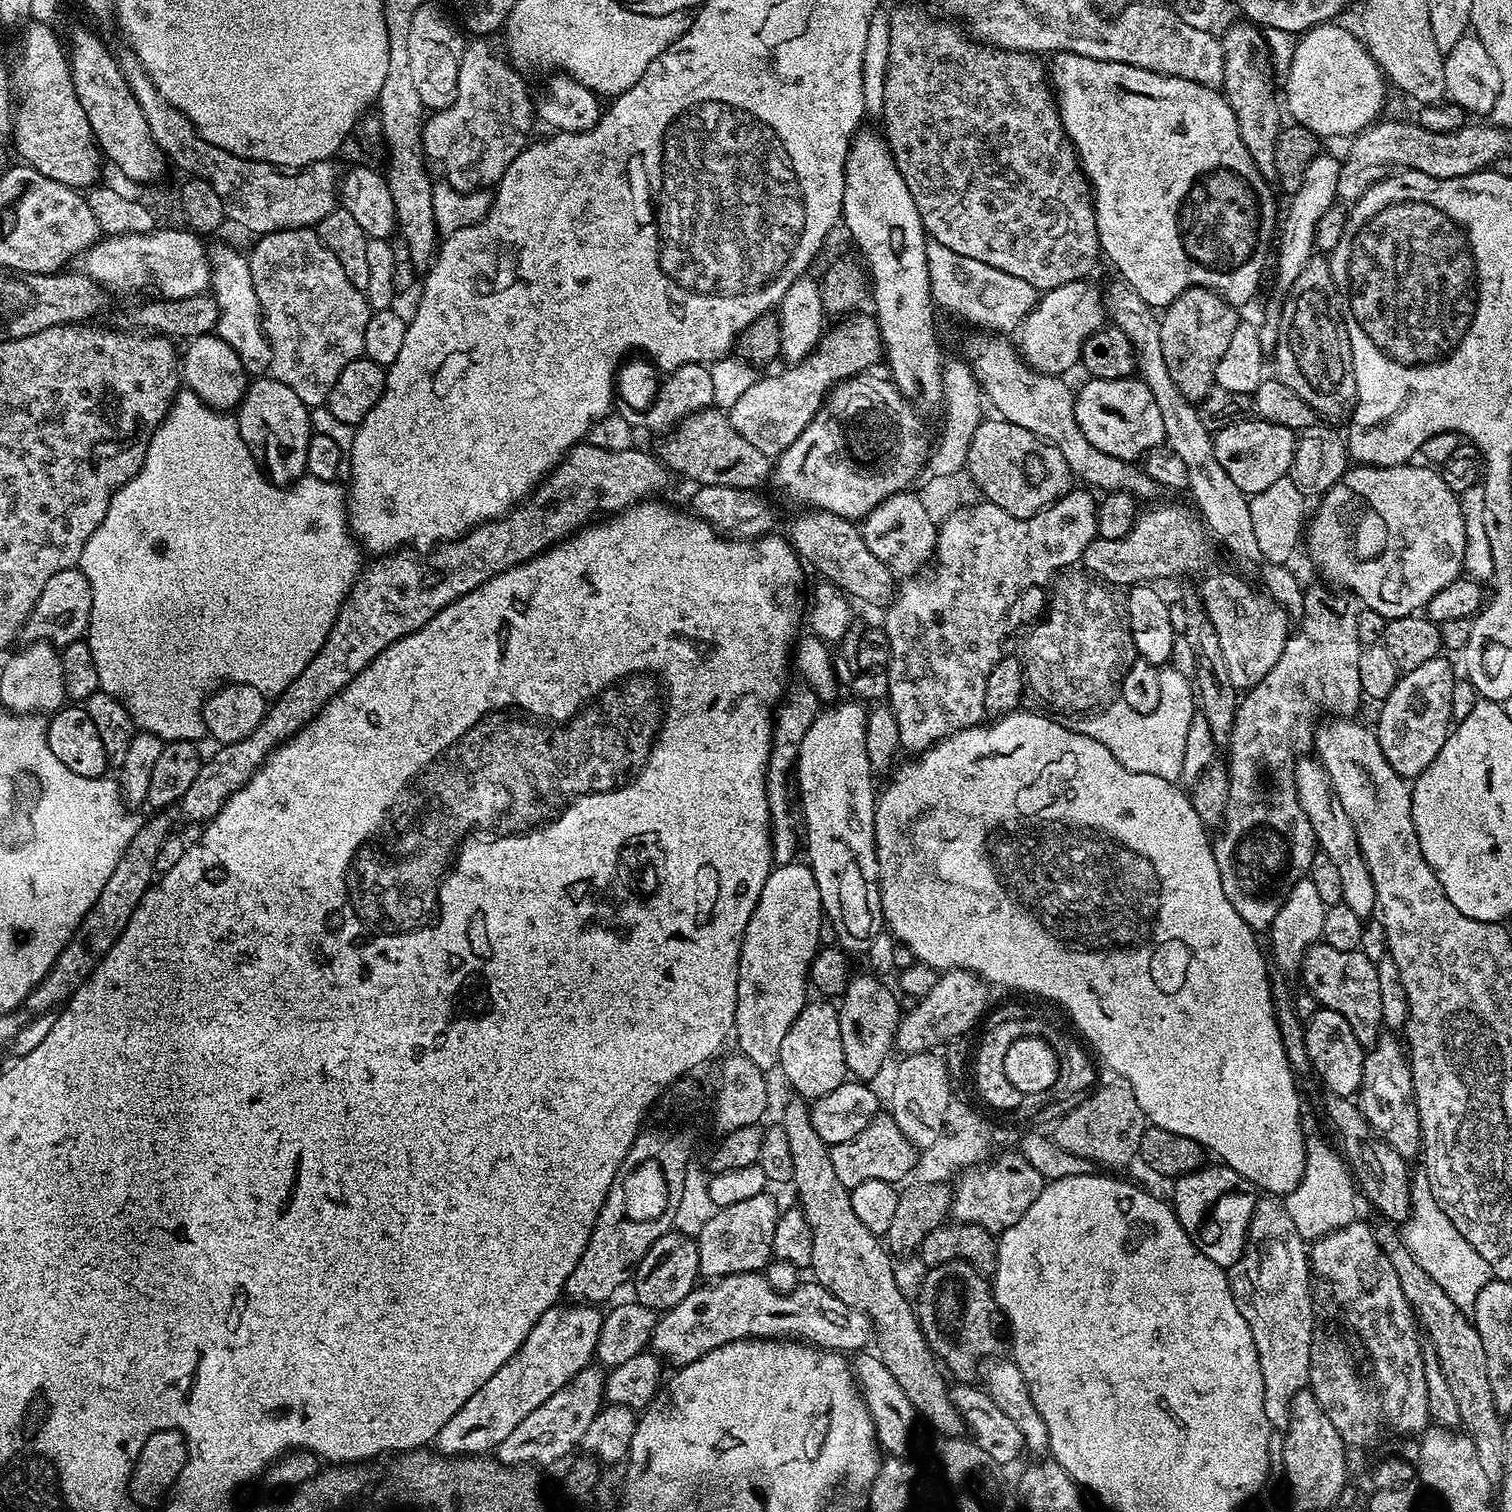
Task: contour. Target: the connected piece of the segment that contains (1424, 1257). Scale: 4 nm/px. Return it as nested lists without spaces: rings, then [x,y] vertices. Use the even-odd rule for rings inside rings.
[[[1413,1167],[1410,1175],[1412,1210],[1402,1224],[1402,1239],[1406,1250],[1410,1250],[1418,1266],[1422,1266],[1422,1270],[1426,1270],[1426,1274],[1430,1274],[1430,1278],[1434,1278],[1434,1282],[1438,1282],[1438,1286],[1446,1290],[1454,1306],[1470,1310],[1482,1286],[1486,1286],[1488,1281],[1493,1279],[1490,1266],[1486,1258],[1482,1258],[1482,1254],[1478,1254],[1478,1250],[1474,1250],[1474,1246],[1470,1246],[1470,1242],[1466,1242],[1462,1234],[1458,1234],[1458,1226],[1454,1226],[1454,1222],[1446,1218],[1446,1210],[1438,1206],[1438,1198],[1434,1198],[1434,1190],[1430,1190],[1430,1178],[1424,1167]]]

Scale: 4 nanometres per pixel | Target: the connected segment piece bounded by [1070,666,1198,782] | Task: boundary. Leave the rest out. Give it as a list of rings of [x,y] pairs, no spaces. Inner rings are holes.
[[[1172,667],[1160,668],[1162,698],[1158,710],[1150,714],[1138,714],[1122,702],[1112,702],[1095,714],[1077,715],[1076,721],[1070,724],[1072,731],[1102,742],[1102,746],[1106,746],[1106,750],[1110,750],[1110,754],[1114,754],[1114,758],[1126,766],[1126,770],[1179,781],[1182,750],[1186,750],[1186,734],[1190,731],[1192,717],[1197,715],[1198,700],[1194,695],[1193,681],[1189,677],[1187,680],[1178,669]]]

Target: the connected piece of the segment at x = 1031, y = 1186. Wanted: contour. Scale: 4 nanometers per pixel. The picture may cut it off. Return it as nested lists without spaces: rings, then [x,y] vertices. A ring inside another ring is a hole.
[[[1019,1154],[1000,1156],[993,1164],[969,1167],[961,1171],[960,1181],[954,1184],[952,1192],[951,1219],[961,1224],[977,1224],[987,1232],[999,1234],[1005,1232],[1034,1202],[1038,1202],[1038,1194],[1042,1194],[1045,1178],[1026,1162],[1026,1158]]]

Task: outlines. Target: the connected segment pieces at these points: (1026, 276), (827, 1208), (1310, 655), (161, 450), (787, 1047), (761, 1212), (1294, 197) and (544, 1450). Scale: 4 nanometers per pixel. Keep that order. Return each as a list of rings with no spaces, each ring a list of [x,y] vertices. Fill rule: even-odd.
[[[904,4],[901,8],[892,8],[889,18],[889,60],[885,68],[885,100],[882,120],[884,120],[884,128],[882,127],[882,135],[888,141],[888,148],[892,152],[894,162],[898,166],[898,170],[902,174],[902,178],[906,178],[906,190],[910,190],[910,198],[914,198],[914,206],[918,206],[918,214],[924,223],[924,231],[933,241],[940,243],[942,246],[949,247],[956,254],[964,255],[966,258],[974,258],[979,262],[984,262],[988,266],[996,267],[1006,274],[1013,275],[1015,278],[1022,278],[1028,282],[1030,286],[1037,290],[1047,290],[1049,288],[1057,288],[1058,286],[1066,286],[1066,282],[1074,282],[1075,280],[1083,280],[1091,277],[1092,267],[1096,264],[1096,259],[1101,259],[1100,251],[1100,235],[1096,229],[1096,210],[1094,201],[1089,195],[1090,185],[1080,167],[1080,160],[1076,157],[1076,150],[1072,146],[1072,141],[1068,139],[1064,133],[1064,127],[1060,121],[1060,110],[1056,106],[1053,89],[1050,87],[1049,77],[1046,75],[1046,68],[1039,64],[1037,57],[1030,52],[1012,52],[1002,48],[993,48],[982,46],[980,42],[969,39],[963,31],[956,32],[956,28],[952,24],[947,24],[947,19],[931,20],[922,9],[916,4]]]
[[[792,1098],[784,1113],[778,1116],[778,1123],[786,1130],[790,1141],[790,1154],[794,1158],[792,1184],[800,1191],[798,1206],[812,1227],[814,1250],[810,1272],[816,1275],[813,1276],[815,1283],[872,1320],[875,1343],[880,1343],[879,1358],[886,1370],[894,1374],[894,1382],[906,1390],[906,1398],[910,1398],[917,1413],[923,1419],[925,1416],[940,1431],[941,1437],[964,1436],[964,1419],[952,1401],[949,1381],[940,1377],[938,1357],[924,1337],[921,1317],[917,1309],[916,1312],[912,1309],[913,1301],[904,1298],[902,1291],[898,1290],[893,1257],[885,1241],[858,1222],[851,1191],[838,1182],[834,1162],[830,1162],[832,1149],[818,1138],[818,1130],[814,1130],[814,1122],[810,1122],[808,1109],[809,1105],[803,1099]]]
[[[1316,584],[1312,589],[1308,588],[1307,591],[1305,591],[1305,612],[1300,619],[1298,619],[1300,632],[1293,631],[1291,635],[1289,635],[1288,645],[1284,647],[1282,658],[1278,658],[1278,662],[1270,670],[1270,674],[1266,674],[1266,678],[1262,678],[1262,682],[1258,682],[1252,688],[1247,689],[1247,691],[1239,697],[1239,704],[1236,708],[1236,717],[1234,718],[1230,741],[1232,757],[1226,760],[1228,781],[1230,782],[1230,794],[1228,795],[1228,802],[1226,804],[1224,823],[1220,825],[1212,840],[1212,853],[1214,854],[1214,862],[1218,862],[1218,874],[1222,878],[1222,890],[1226,894],[1226,898],[1230,898],[1230,906],[1234,906],[1234,910],[1238,910],[1238,914],[1242,914],[1242,918],[1253,928],[1253,931],[1256,932],[1264,932],[1269,929],[1269,925],[1274,922],[1274,918],[1278,914],[1278,910],[1282,906],[1285,896],[1287,896],[1288,892],[1298,881],[1307,877],[1310,866],[1312,865],[1312,859],[1316,857],[1318,851],[1316,835],[1310,826],[1310,822],[1306,818],[1306,814],[1302,810],[1302,806],[1296,801],[1294,765],[1298,758],[1313,751],[1314,729],[1318,724],[1316,711],[1318,711],[1319,708],[1324,712],[1328,712],[1324,714],[1333,714],[1338,718],[1343,717],[1343,713],[1340,710],[1340,672],[1358,672],[1358,658],[1360,657],[1360,649],[1362,647],[1360,639],[1358,638],[1358,614],[1362,607],[1360,599],[1350,591],[1341,590],[1336,586],[1320,584]],[[1263,768],[1268,771],[1268,776],[1272,779],[1273,786],[1276,787],[1276,793],[1274,793],[1273,796],[1268,792],[1264,792],[1264,784],[1260,781],[1260,771],[1262,771]]]
[[[187,390],[177,391],[176,396],[172,399],[172,405],[168,407],[168,412],[164,416],[164,421],[161,422],[161,424],[157,426],[156,431],[152,433],[152,439],[148,441],[147,445],[148,449],[146,450],[144,464],[138,470],[135,478],[127,480],[126,483],[112,495],[110,498],[110,506],[106,510],[106,518],[102,518],[98,530],[94,530],[94,534],[90,534],[90,538],[86,542],[86,546],[82,550],[78,561],[78,567],[81,572],[86,574],[87,581],[90,582],[91,588],[91,621],[88,624],[86,639],[94,657],[95,669],[98,670],[100,688],[113,696],[119,696],[119,699],[123,702],[139,729],[152,732],[165,742],[169,740],[190,740],[194,742],[198,740],[198,737],[205,735],[202,699],[210,687],[219,685],[221,682],[231,682],[233,684],[249,684],[250,686],[254,686],[254,690],[265,694],[278,694],[282,690],[286,690],[286,686],[290,686],[290,682],[294,682],[294,678],[298,678],[298,674],[302,674],[302,670],[306,670],[310,658],[314,658],[314,654],[318,654],[322,642],[326,642],[326,638],[332,629],[332,624],[336,620],[340,604],[348,596],[348,591],[352,588],[352,582],[356,579],[362,567],[362,559],[360,560],[362,552],[348,527],[348,501],[346,499],[345,489],[343,487],[339,488],[339,483],[337,483],[336,480],[319,480],[318,478],[305,474],[301,476],[295,484],[281,486],[272,483],[262,471],[260,465],[256,463],[252,452],[240,436],[240,425],[237,417],[219,408],[211,408],[209,404],[202,402],[202,398],[194,392]]]
[[[816,998],[820,1000],[808,1002],[801,1013],[794,1019],[790,1030],[782,1041],[779,1071],[784,1071],[788,1084],[793,1088],[797,1097],[811,1102],[830,1094],[830,1090],[838,1090],[849,1079],[850,1073],[846,1064],[846,1057],[842,1052],[841,1031],[839,1029],[839,1007],[831,999]]]
[[[768,1190],[762,1194],[754,1194],[754,1198],[746,1198],[743,1202],[738,1202],[734,1206],[715,1209],[711,1213],[713,1216],[701,1226],[700,1236],[695,1237],[701,1277],[719,1278],[739,1272],[760,1272],[766,1269],[773,1259],[774,1234],[781,1211],[781,1205],[776,1205],[775,1198],[771,1196],[771,1191]]]
[[[1321,154],[1312,157],[1312,161],[1306,166],[1306,174],[1302,186],[1298,186],[1296,192],[1291,193],[1288,204],[1288,217],[1283,217],[1278,228],[1278,247],[1274,252],[1274,264],[1276,260],[1276,288],[1280,294],[1287,294],[1294,286],[1298,274],[1306,270],[1306,266],[1312,260],[1316,248],[1316,231],[1319,219],[1326,210],[1330,210],[1338,200],[1338,178],[1342,160],[1338,155],[1327,156]]]
[[[589,1366],[578,1370],[562,1390],[550,1394],[538,1410],[530,1410],[522,1422],[518,1422],[517,1433],[524,1432],[524,1444],[522,1451],[530,1458],[530,1465],[541,1466],[540,1464],[552,1464],[555,1460],[560,1460],[573,1447],[579,1445],[580,1440],[590,1430],[590,1422],[600,1412],[605,1403],[604,1384],[606,1381],[606,1372],[603,1367]]]

